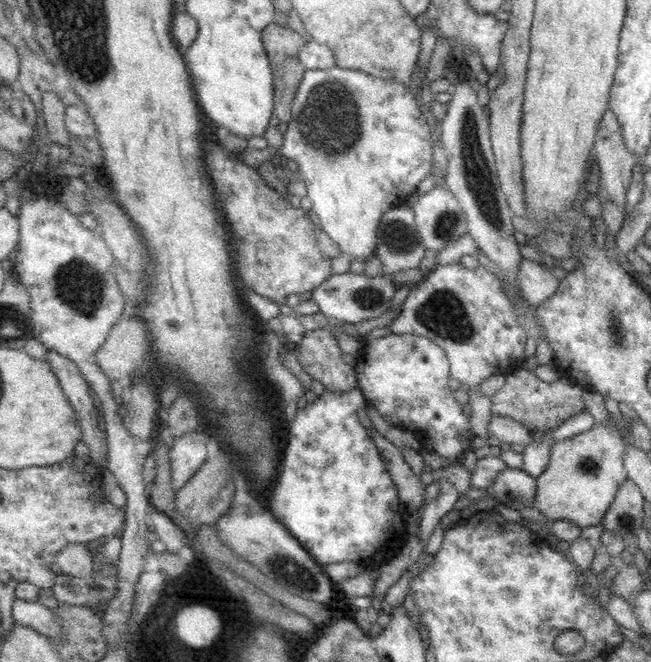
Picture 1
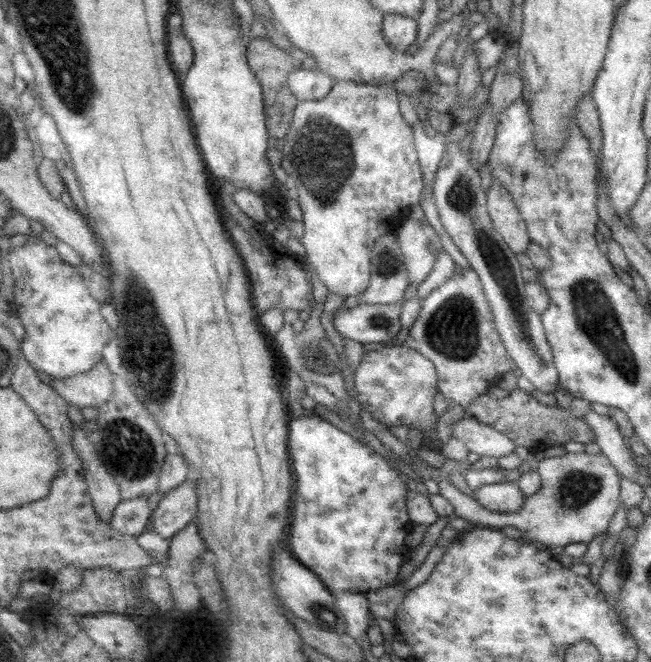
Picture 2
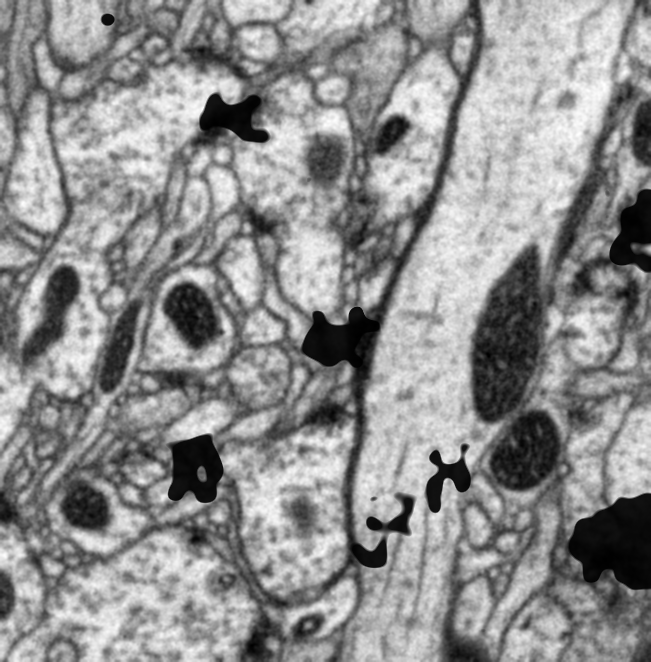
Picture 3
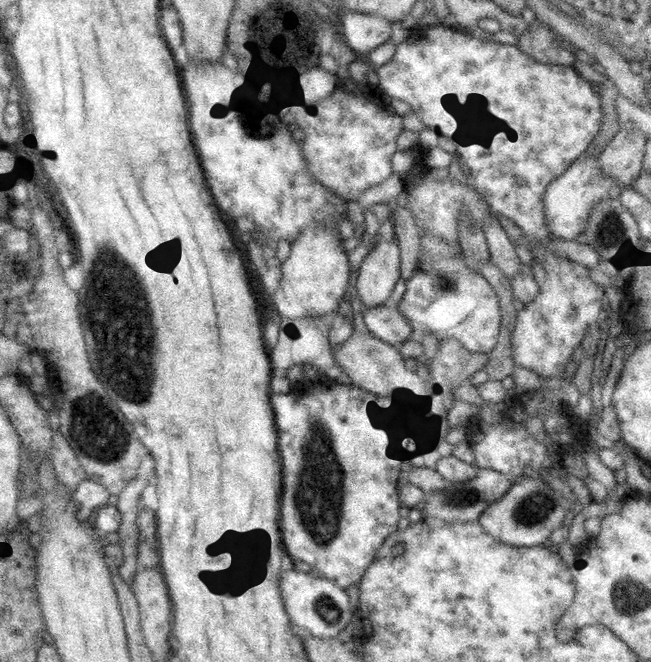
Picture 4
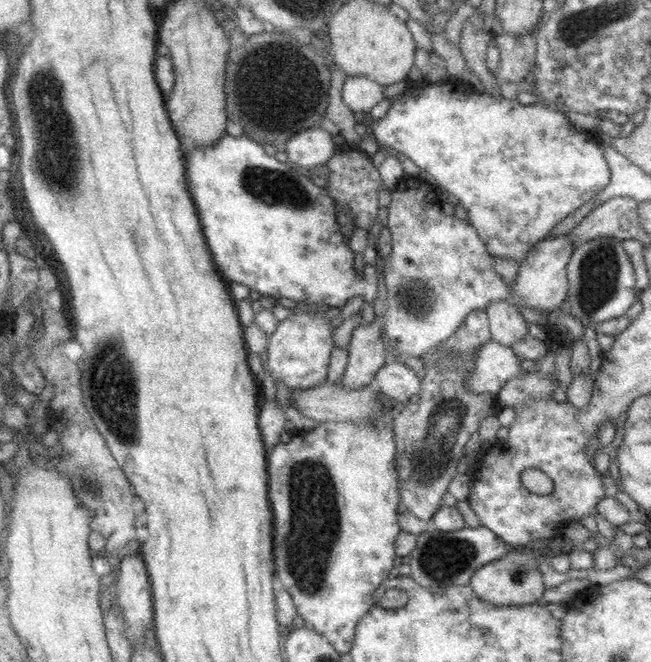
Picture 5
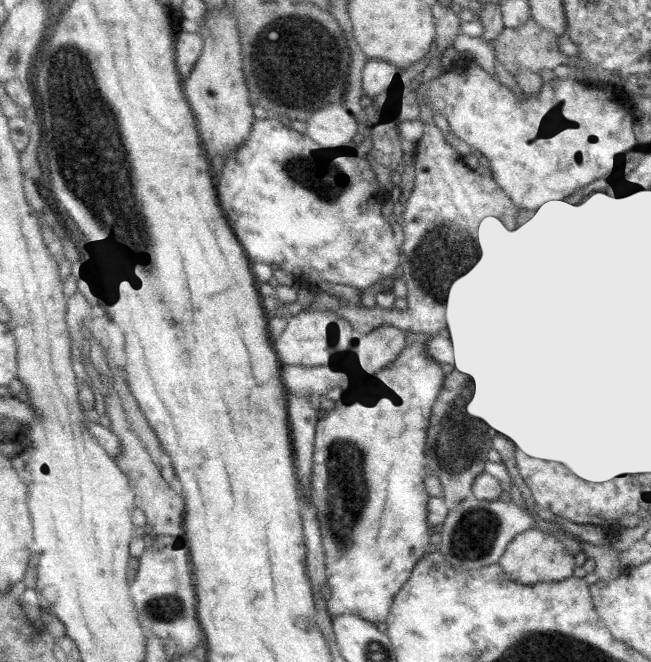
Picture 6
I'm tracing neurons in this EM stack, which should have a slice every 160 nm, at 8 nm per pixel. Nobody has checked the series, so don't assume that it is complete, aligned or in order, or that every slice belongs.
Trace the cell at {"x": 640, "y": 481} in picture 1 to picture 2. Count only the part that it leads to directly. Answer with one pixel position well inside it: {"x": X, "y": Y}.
{"x": 609, "y": 441}

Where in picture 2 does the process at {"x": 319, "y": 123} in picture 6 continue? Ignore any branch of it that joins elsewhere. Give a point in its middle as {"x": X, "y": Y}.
{"x": 310, "y": 84}

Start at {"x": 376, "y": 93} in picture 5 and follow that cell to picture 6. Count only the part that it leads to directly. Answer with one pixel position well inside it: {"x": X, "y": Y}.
{"x": 378, "y": 76}

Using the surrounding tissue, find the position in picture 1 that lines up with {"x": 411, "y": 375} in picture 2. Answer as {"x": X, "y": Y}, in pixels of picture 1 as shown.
{"x": 416, "y": 356}

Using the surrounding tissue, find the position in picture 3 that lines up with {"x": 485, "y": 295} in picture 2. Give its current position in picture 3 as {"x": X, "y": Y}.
{"x": 165, "y": 295}

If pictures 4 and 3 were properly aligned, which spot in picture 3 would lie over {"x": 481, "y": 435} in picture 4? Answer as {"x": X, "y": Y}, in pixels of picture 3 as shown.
{"x": 147, "y": 453}

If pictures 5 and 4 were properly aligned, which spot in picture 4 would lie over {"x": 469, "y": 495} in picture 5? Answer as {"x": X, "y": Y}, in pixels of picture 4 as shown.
{"x": 478, "y": 444}

